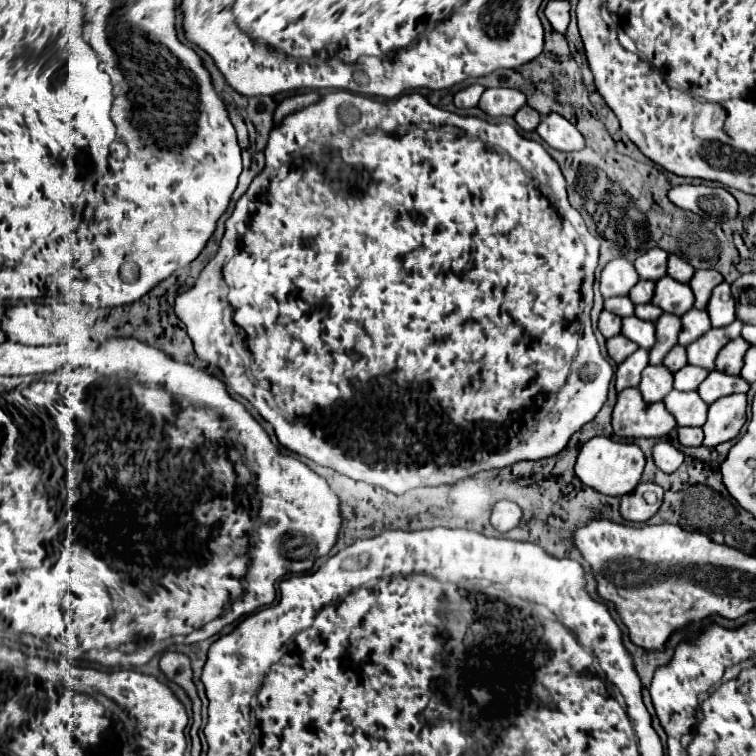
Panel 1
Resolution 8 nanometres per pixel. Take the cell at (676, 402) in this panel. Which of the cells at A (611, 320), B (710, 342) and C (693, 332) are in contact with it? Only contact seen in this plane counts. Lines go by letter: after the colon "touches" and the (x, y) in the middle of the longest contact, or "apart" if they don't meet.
A: apart
B: apart
C: apart

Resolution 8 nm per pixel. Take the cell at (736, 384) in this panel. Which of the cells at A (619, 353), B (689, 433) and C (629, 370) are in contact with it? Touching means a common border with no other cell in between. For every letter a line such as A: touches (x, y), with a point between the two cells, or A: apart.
A: apart
B: apart
C: apart

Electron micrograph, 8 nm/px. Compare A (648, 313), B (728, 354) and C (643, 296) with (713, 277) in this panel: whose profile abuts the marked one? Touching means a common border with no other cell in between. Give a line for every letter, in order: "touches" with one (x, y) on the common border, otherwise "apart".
A: apart
B: apart
C: apart

